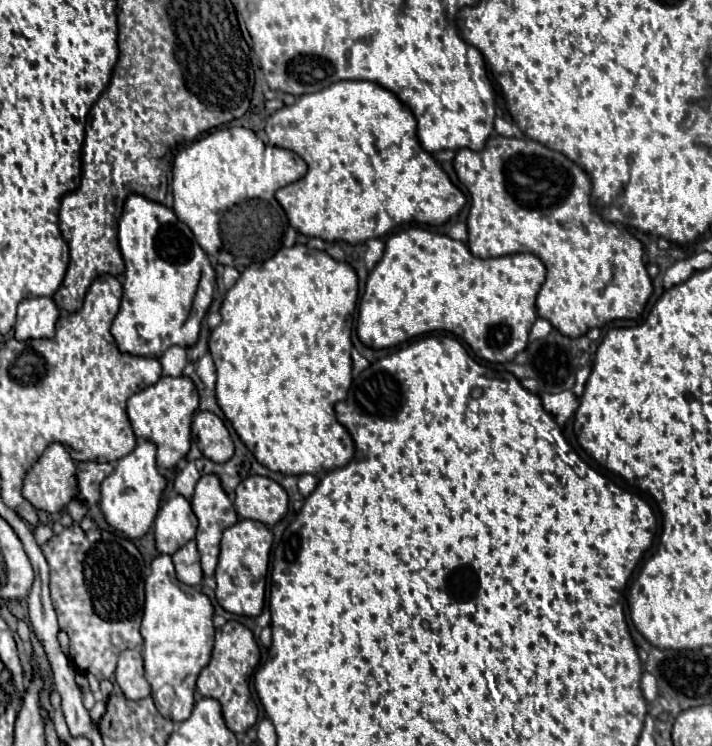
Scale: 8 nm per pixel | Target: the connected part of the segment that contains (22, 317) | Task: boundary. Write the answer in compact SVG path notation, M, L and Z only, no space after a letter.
M35 297L25 299L17 307L17 323L15 323L15 339L39 339L53 337L53 329L59 317L57 305L53 305L51 297Z

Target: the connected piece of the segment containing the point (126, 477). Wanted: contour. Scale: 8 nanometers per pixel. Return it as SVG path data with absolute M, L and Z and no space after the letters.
M141 441L129 455L117 461L113 473L107 475L101 483L101 511L105 521L131 539L143 537L151 529L159 511L165 485L167 481L163 475L159 475L155 465L155 445L151 441Z

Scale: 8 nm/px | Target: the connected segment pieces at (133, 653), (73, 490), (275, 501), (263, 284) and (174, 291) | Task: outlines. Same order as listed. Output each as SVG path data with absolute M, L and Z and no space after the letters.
M127 649L127 651L119 653L115 681L127 699L137 701L137 699L143 699L149 695L149 683L143 677L139 649Z
M61 443L49 445L41 455L41 459L27 473L23 483L23 497L29 499L29 503L35 509L43 509L47 513L59 513L77 493L79 489L77 489L77 477L75 477L75 461L71 459L71 455Z
M251 475L237 485L235 511L241 519L275 525L287 513L287 493L273 479Z
M293 245L289 249L279 249L273 257L269 257L263 263L249 265L223 299L223 305L219 311L223 319L209 337L209 353L217 367L217 389L215 389L217 403L223 409L227 421L233 425L239 439L247 445L247 449L255 455L255 459L261 465L269 467L271 471L279 471L285 475L303 475L303 473L315 475L319 471L345 467L355 453L353 439L347 433L347 429L335 419L333 407L337 401L345 399L349 385L351 385L351 347L353 347L351 345L351 325L353 325L353 313L357 307L357 297L359 297L357 273L353 271L351 265L347 265L345 261L335 261L325 251L307 249L305 245Z
M137 193L125 201L119 219L119 247L125 261L125 283L111 333L125 353L161 357L173 345L173 331L189 317L205 253L197 245L191 229L175 217L173 209Z

